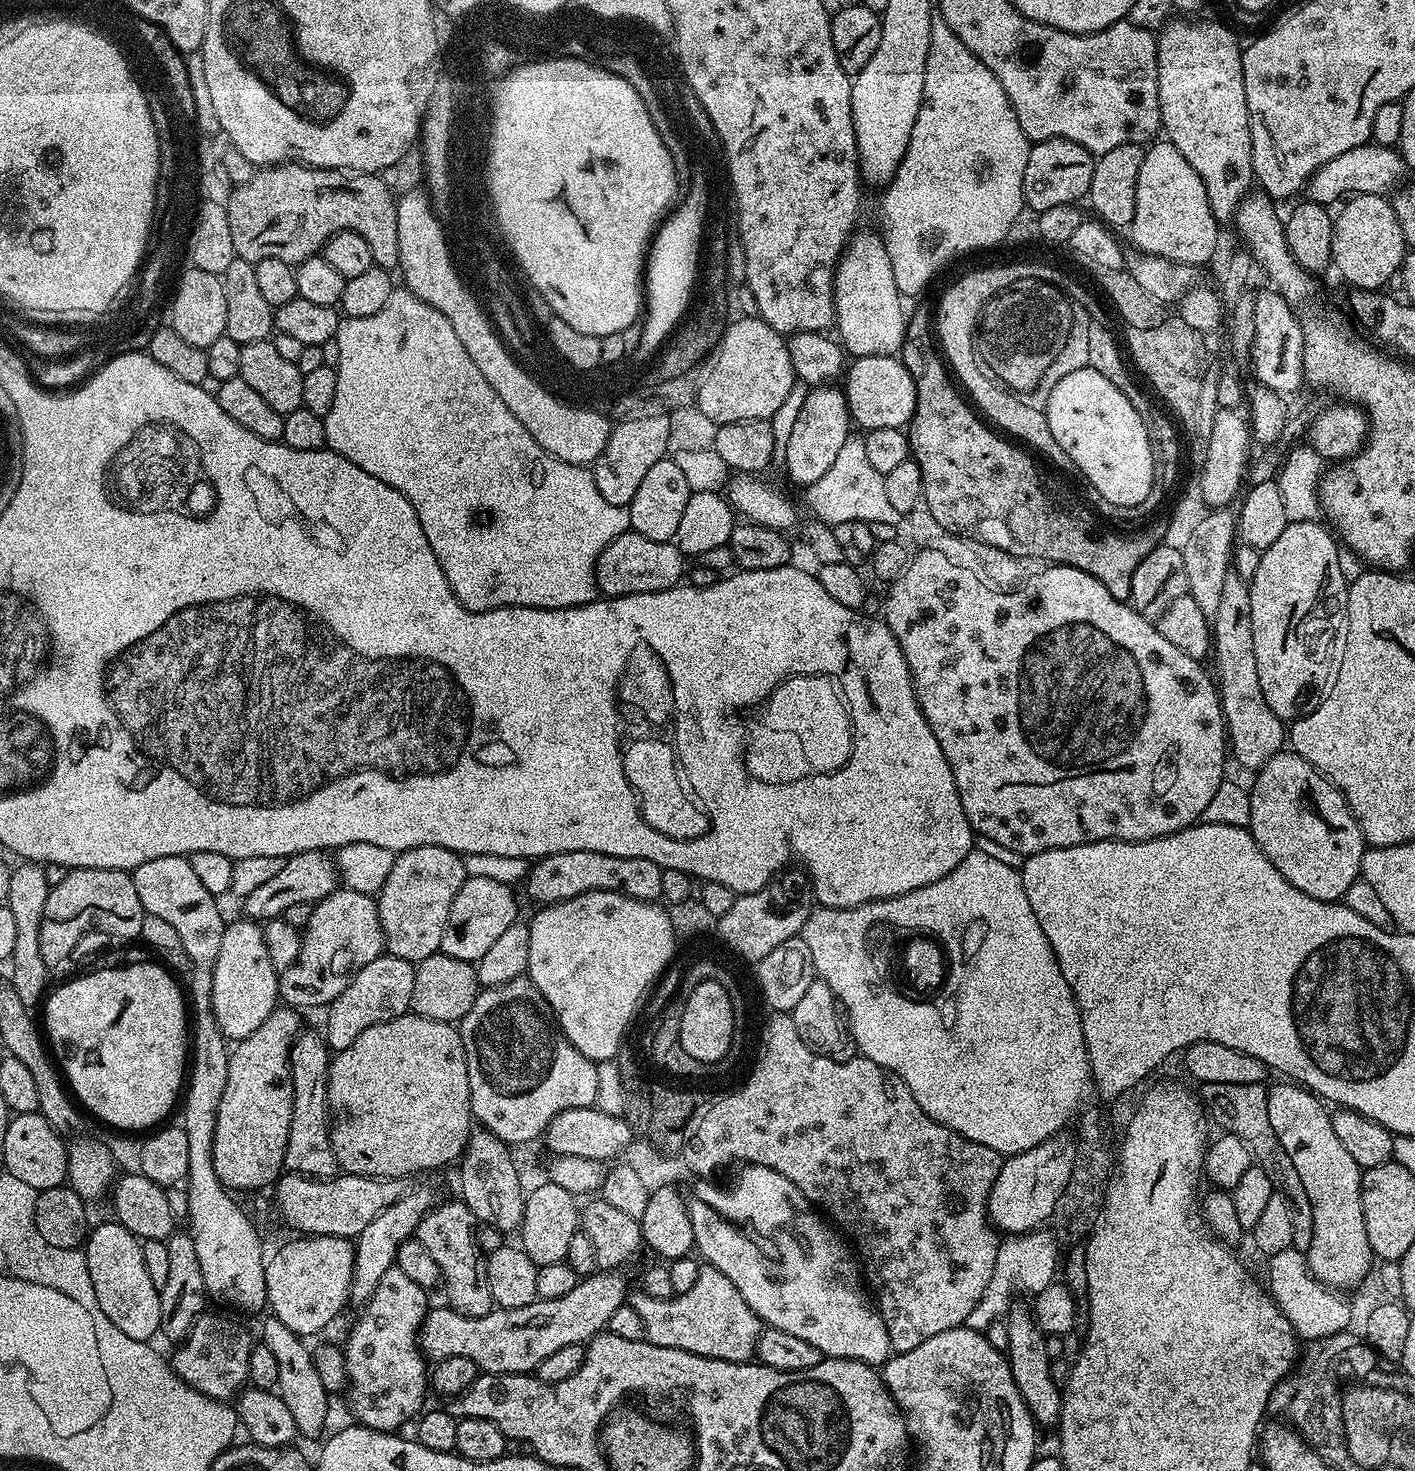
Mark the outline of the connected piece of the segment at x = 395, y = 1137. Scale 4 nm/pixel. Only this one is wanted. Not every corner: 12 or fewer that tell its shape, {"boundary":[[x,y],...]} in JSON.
{"boundary":[[405,1014],[331,1057],[345,1173],[459,1161],[474,1131],[455,1023]]}

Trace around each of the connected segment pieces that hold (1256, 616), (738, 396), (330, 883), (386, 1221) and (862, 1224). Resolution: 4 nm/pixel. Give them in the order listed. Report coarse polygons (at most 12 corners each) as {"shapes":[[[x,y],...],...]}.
{"shapes":[[[1293,520],[1260,552],[1252,628],[1348,592],[1337,537]],[[733,319],[694,404],[771,421],[797,382],[787,339]],[[327,851],[300,852],[242,898],[257,922],[315,905],[338,887]],[[405,1191],[355,1237],[351,1303],[362,1306],[428,1209]],[[772,1014],[682,1155],[852,1235],[893,1353],[998,1271],[1005,1157]]]}

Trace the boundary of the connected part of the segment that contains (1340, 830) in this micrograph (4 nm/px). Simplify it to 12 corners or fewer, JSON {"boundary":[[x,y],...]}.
{"boundary":[[1297,752],[1250,784],[1247,829],[1302,894],[1339,901],[1364,835]]}

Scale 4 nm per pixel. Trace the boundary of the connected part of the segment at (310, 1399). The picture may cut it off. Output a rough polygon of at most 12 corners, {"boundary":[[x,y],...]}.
{"boundary":[[275,1318],[262,1342],[297,1433],[316,1436],[330,1394],[301,1337]]}

